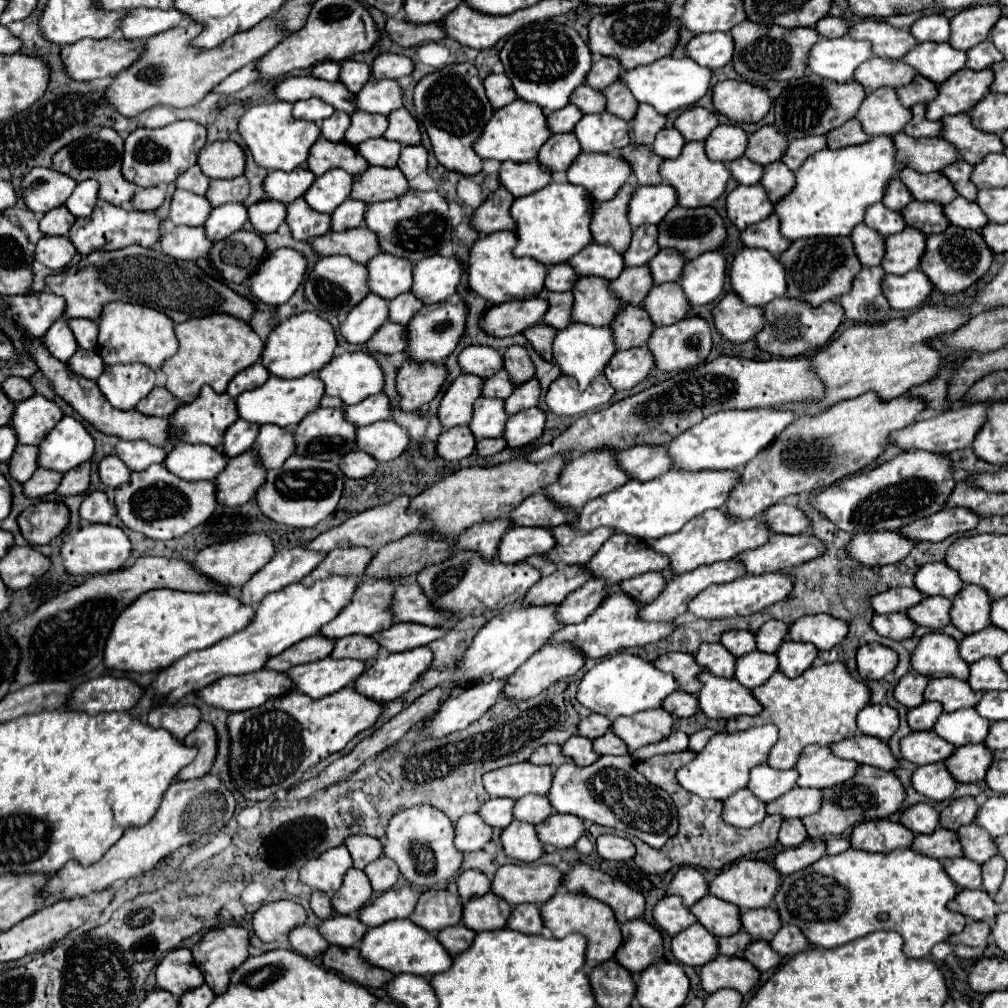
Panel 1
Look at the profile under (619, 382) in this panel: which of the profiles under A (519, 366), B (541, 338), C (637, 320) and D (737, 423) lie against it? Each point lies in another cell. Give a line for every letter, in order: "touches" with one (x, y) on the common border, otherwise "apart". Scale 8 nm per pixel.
A: apart
B: apart
C: touches (631, 347)
D: apart

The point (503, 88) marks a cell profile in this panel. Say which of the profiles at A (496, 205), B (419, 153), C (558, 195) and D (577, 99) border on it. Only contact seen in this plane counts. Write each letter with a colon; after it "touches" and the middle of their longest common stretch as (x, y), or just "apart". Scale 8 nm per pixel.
A: apart
B: apart
C: apart
D: apart

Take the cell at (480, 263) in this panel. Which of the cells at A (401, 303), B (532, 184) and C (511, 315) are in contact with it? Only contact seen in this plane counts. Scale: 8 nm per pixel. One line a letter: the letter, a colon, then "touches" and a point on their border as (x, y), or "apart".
A: apart
B: apart
C: touches (515, 299)

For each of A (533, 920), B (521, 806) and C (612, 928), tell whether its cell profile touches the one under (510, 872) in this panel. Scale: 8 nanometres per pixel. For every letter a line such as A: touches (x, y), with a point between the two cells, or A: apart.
A: touches (527, 903)
B: apart
C: touches (550, 897)

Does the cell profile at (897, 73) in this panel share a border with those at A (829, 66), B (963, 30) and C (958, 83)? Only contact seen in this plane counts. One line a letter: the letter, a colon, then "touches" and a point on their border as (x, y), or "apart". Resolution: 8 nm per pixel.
A: touches (860, 64)
B: apart
C: apart

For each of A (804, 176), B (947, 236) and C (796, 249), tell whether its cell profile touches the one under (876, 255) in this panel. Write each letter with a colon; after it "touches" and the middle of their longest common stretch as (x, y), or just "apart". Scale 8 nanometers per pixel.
A: touches (854, 227)
B: apart
C: touches (855, 252)

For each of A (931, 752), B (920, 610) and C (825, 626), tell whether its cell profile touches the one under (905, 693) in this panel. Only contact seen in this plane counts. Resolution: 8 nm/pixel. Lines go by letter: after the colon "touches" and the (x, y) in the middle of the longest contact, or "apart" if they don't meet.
A: apart
B: apart
C: apart

